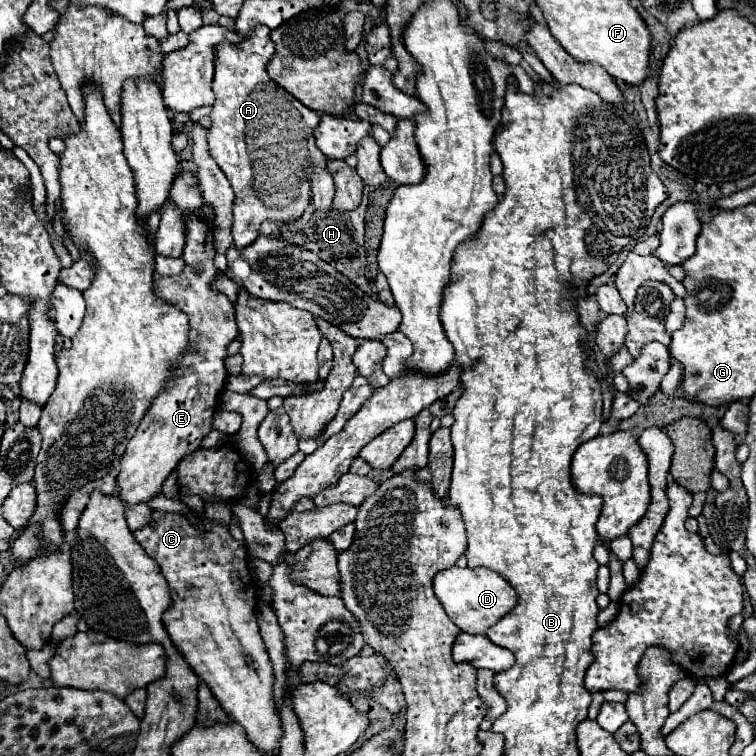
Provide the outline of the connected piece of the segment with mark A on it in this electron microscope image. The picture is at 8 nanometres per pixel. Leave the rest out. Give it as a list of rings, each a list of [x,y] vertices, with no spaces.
[[[258,26],[252,36],[242,44],[222,42],[216,48],[216,68],[214,68],[214,110],[212,126],[208,130],[210,154],[226,174],[230,186],[234,188],[236,200],[232,206],[232,236],[238,250],[246,248],[260,236],[260,226],[264,220],[272,222],[294,222],[310,204],[312,172],[314,168],[326,168],[326,158],[314,144],[314,130],[318,124],[318,112],[304,106],[290,92],[280,88],[266,72],[266,64],[274,56],[274,42],[270,38],[268,26]]]

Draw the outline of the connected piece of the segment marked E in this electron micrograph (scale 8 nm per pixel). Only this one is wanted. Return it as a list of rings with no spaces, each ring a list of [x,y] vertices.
[[[196,218],[188,220],[188,242],[184,248],[184,270],[178,276],[156,278],[154,294],[166,302],[174,302],[178,310],[182,310],[190,318],[190,346],[182,358],[178,378],[172,380],[152,402],[146,412],[140,428],[132,436],[126,446],[124,456],[120,458],[120,470],[116,478],[118,498],[126,508],[136,504],[150,502],[156,494],[160,494],[164,480],[172,474],[178,462],[200,448],[202,438],[212,430],[212,414],[216,412],[218,394],[226,382],[226,348],[236,338],[238,326],[234,320],[234,306],[230,300],[214,292],[210,282],[216,276],[214,266],[214,246],[212,246],[212,228],[206,224],[198,224]]]

